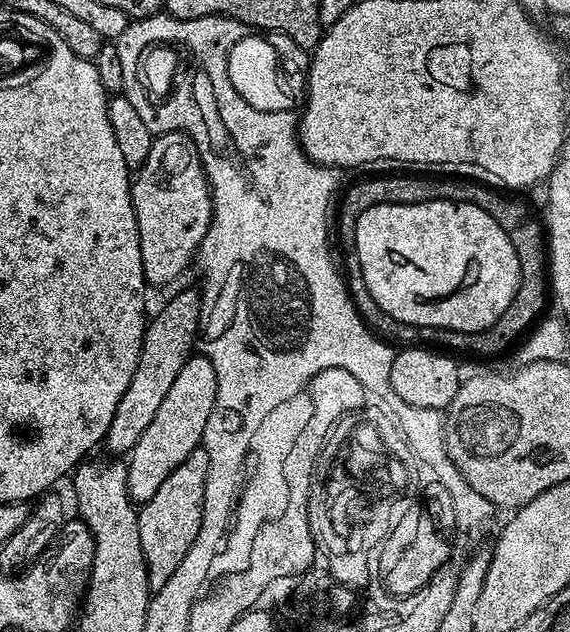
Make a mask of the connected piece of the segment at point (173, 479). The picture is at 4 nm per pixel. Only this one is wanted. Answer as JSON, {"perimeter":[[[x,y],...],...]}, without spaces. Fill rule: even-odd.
{"perimeter":[[[201,447],[189,451],[189,455],[161,483],[153,499],[138,506],[137,531],[141,531],[141,551],[147,564],[147,582],[152,591],[165,587],[169,575],[181,567],[197,531],[201,531],[203,504],[205,503],[205,483],[209,475],[209,455]]]}

